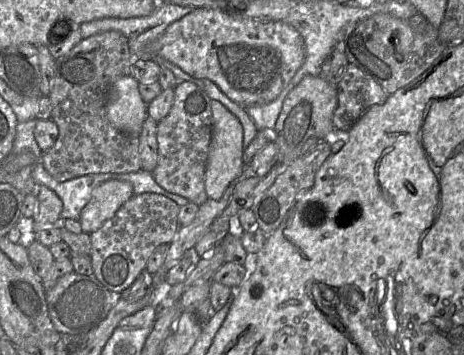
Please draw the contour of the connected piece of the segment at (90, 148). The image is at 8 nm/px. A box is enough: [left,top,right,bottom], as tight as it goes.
[42,31,141,182]

